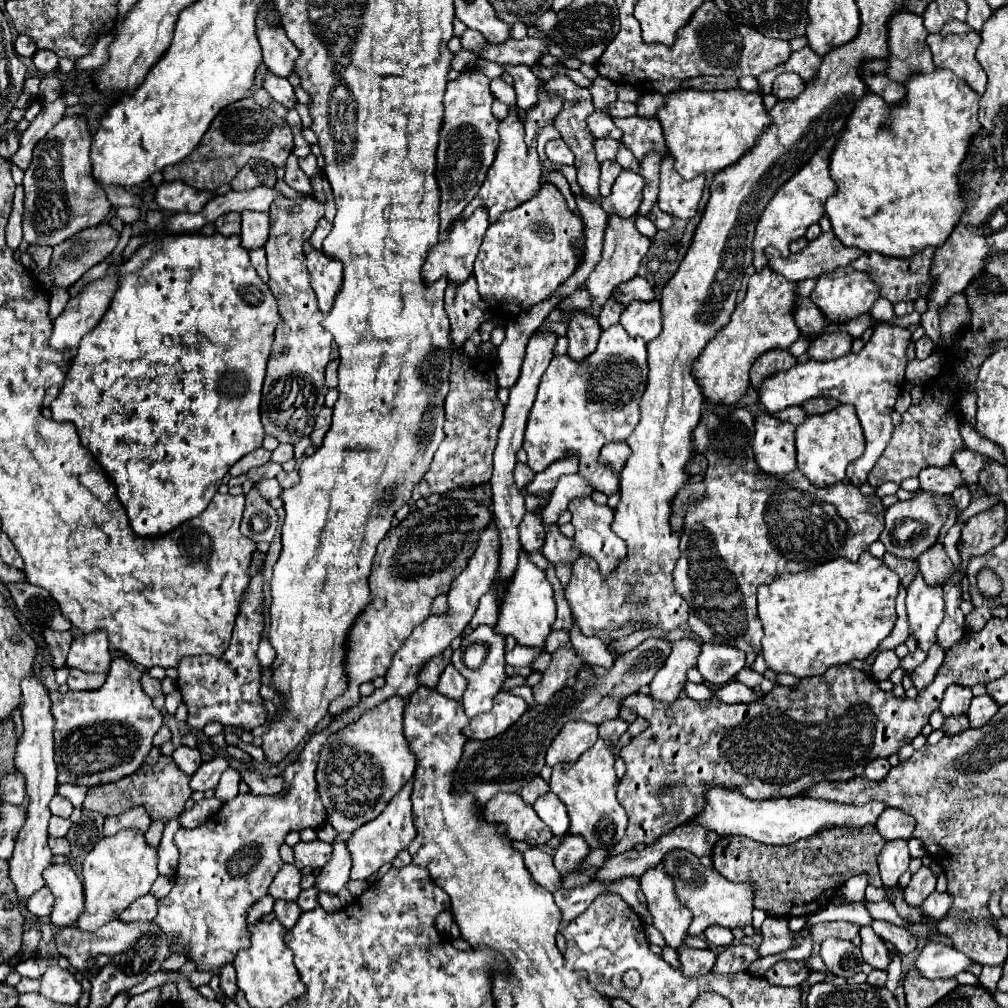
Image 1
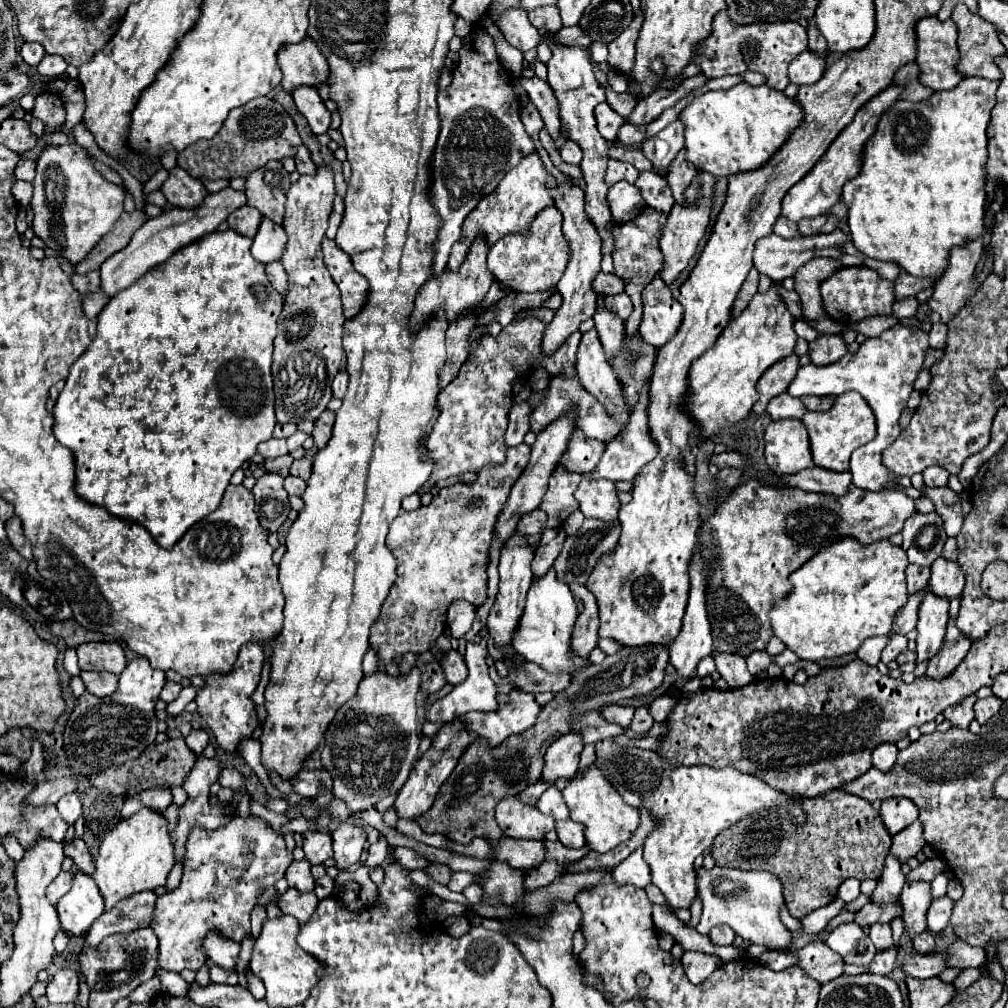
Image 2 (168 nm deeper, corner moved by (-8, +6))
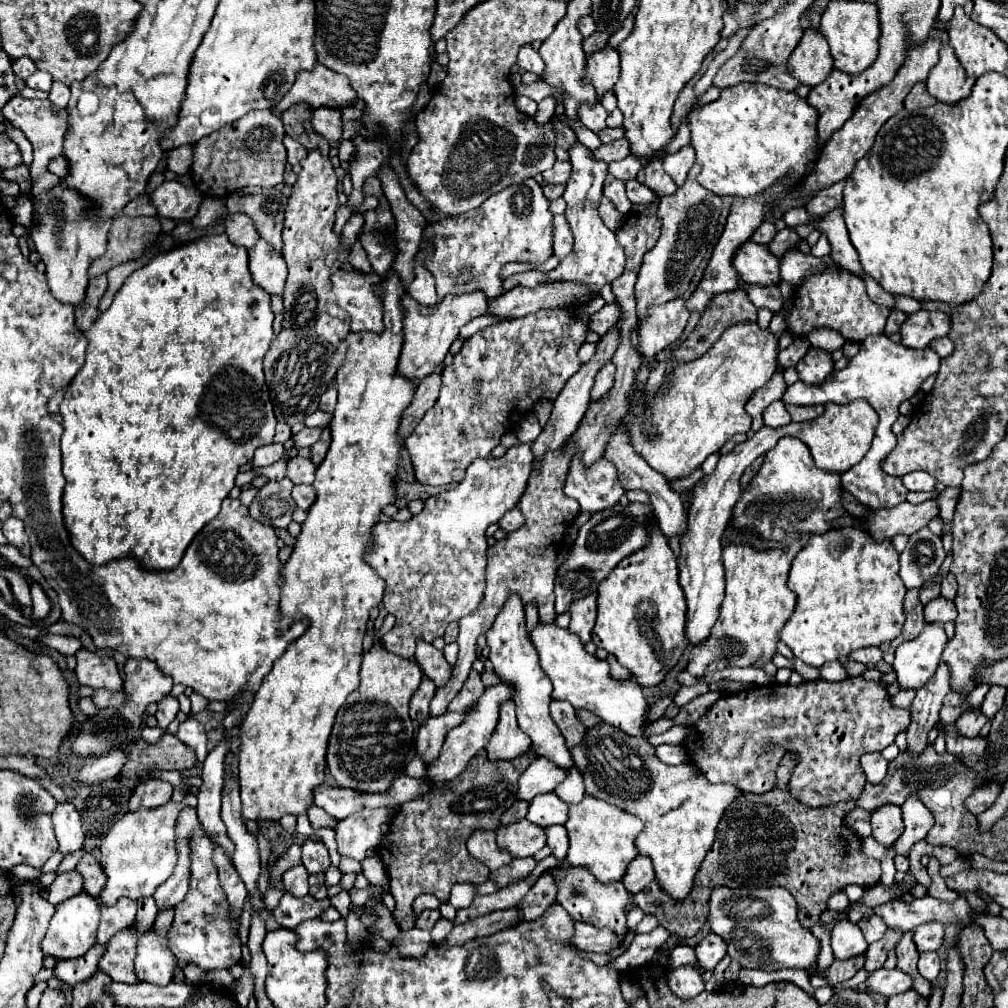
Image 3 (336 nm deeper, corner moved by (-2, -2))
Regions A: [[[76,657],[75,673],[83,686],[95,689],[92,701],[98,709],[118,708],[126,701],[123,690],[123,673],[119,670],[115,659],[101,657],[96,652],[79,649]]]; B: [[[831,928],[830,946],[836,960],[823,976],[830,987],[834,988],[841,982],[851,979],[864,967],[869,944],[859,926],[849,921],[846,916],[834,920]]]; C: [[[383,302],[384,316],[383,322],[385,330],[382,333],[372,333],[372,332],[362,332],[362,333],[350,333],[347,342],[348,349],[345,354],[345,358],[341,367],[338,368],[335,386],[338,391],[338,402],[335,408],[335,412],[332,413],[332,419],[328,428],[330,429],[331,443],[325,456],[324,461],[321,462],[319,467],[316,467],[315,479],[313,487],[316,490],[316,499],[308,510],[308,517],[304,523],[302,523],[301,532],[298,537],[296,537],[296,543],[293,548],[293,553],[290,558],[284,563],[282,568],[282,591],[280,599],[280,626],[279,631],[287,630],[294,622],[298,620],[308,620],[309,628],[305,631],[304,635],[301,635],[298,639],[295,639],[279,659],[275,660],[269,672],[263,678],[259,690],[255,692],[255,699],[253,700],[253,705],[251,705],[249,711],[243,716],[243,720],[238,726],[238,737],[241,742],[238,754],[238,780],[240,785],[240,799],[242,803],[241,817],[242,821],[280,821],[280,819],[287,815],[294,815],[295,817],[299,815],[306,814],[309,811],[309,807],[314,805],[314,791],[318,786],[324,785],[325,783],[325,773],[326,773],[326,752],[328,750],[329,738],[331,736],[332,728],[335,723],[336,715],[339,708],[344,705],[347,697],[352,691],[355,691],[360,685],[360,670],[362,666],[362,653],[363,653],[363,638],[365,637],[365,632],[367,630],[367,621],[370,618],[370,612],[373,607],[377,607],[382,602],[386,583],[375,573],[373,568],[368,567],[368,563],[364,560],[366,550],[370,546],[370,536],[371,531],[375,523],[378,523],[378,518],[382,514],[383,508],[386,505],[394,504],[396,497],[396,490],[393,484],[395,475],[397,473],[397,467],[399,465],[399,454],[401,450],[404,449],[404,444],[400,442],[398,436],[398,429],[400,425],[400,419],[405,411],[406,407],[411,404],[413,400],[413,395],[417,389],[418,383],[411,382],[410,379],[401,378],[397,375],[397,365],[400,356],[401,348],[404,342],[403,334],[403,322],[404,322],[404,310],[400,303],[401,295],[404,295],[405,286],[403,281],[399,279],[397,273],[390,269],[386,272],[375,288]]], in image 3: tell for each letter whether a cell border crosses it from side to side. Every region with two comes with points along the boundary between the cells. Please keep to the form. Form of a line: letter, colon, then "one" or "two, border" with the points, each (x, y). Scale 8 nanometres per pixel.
A: two, border (95, 690), (97, 688), (105, 688), (107, 690), (121, 691)
B: two, border (865, 954), (856, 954), (852, 957), (836, 960)
C: one

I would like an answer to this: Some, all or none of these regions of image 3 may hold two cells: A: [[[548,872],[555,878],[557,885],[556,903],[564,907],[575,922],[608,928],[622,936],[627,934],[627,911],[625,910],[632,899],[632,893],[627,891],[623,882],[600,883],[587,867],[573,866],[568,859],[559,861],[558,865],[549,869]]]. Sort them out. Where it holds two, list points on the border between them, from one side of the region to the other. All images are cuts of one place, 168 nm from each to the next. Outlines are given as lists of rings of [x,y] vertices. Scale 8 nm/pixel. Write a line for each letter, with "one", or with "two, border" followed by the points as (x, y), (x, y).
A: one

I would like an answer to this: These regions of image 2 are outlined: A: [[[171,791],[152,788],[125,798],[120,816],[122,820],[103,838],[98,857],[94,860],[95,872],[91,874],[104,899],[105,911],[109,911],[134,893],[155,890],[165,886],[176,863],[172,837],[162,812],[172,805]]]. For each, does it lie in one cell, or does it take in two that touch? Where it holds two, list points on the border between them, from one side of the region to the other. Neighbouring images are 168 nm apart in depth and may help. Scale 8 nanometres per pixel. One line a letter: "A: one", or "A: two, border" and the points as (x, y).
A: two, border (161, 813), (143, 806), (133, 814), (122, 819)

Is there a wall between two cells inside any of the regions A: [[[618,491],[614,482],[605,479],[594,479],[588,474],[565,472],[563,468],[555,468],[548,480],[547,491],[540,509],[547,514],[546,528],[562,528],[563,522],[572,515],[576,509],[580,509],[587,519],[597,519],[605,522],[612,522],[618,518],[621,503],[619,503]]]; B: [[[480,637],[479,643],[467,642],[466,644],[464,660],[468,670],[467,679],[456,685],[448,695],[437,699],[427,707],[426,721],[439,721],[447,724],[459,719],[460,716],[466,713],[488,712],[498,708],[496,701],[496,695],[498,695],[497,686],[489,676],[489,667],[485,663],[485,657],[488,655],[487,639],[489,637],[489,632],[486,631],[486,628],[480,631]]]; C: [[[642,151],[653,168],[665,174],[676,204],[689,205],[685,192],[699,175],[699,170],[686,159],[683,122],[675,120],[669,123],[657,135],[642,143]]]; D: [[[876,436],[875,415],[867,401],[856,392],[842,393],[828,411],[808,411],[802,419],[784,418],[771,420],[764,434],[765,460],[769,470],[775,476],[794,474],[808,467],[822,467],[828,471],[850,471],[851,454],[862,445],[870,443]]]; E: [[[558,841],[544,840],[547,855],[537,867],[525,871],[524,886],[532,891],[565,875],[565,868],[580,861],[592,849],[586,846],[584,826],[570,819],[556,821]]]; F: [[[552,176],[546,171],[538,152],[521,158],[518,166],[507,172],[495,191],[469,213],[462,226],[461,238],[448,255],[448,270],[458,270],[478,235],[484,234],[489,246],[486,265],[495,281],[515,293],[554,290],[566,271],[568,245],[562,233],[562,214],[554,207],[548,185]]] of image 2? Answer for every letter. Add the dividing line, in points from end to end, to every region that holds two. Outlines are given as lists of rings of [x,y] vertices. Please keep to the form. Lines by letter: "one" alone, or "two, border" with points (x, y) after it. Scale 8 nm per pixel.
A: two, border (582, 476), (573, 492), (573, 496), (580, 508)
B: one
C: two, border (683, 150), (672, 159), (664, 173)
D: two, border (799, 420), (802, 422), (809, 439), (809, 450), (814, 465)
E: two, border (559, 840), (562, 844), (571, 848), (585, 846)
F: two, border (553, 206), (545, 206), (530, 221), (529, 227), (524, 233), (507, 233), (489, 246)

